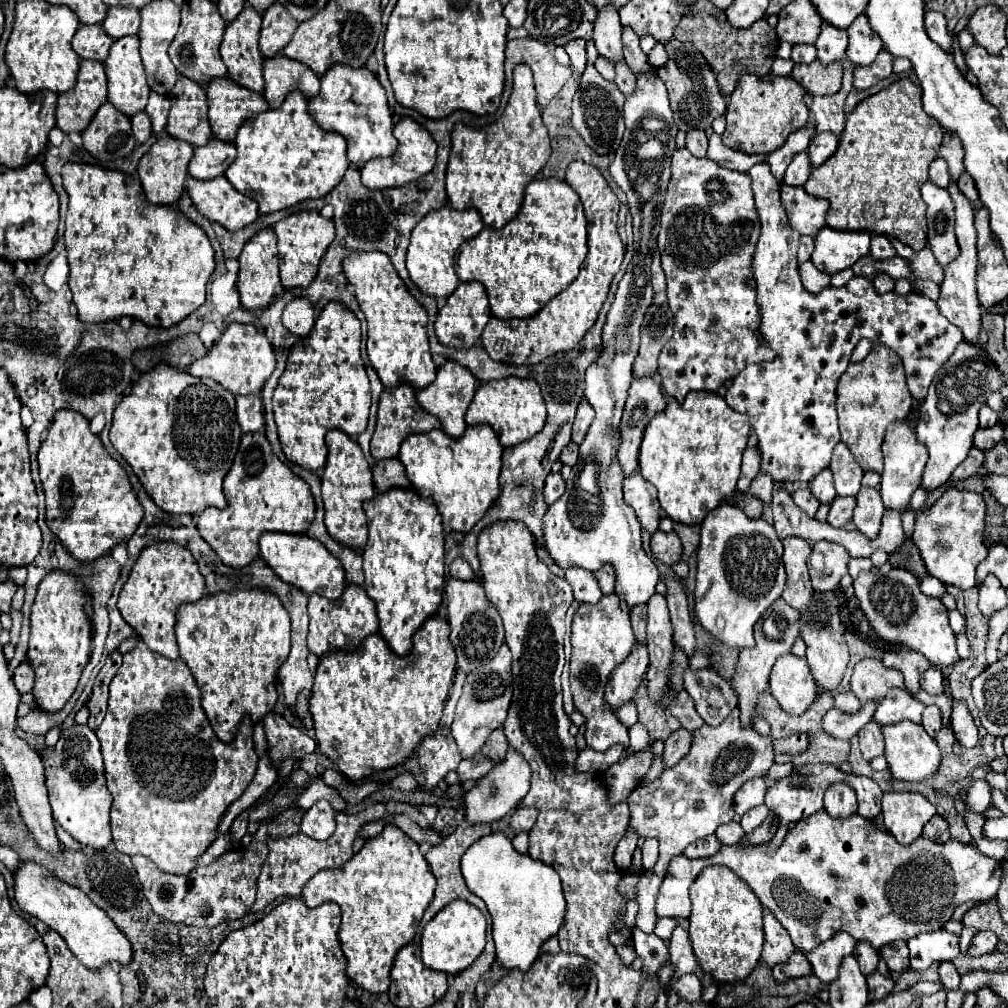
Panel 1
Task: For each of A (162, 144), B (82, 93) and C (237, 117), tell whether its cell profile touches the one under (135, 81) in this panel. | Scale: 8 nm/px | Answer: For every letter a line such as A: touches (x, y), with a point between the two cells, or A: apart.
A: apart
B: touches (106, 82)
C: apart

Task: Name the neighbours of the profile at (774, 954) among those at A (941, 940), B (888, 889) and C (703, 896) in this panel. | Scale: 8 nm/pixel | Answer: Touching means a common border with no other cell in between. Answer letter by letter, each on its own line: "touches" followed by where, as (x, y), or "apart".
A: apart
B: touches (782, 926)
C: touches (762, 922)

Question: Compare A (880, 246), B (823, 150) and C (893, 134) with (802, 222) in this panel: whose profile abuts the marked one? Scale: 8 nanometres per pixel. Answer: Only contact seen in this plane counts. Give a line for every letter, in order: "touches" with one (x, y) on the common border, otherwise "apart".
A: apart
B: apart
C: touches (821, 198)

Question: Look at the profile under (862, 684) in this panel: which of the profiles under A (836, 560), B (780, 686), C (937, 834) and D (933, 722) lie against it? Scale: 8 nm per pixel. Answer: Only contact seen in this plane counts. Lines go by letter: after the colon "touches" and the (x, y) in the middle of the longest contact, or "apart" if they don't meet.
A: apart
B: apart
C: apart
D: apart

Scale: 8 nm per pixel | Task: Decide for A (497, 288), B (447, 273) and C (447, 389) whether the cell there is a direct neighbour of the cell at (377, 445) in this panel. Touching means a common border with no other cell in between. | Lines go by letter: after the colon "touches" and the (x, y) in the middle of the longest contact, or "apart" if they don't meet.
A: apart
B: apart
C: touches (426, 410)

